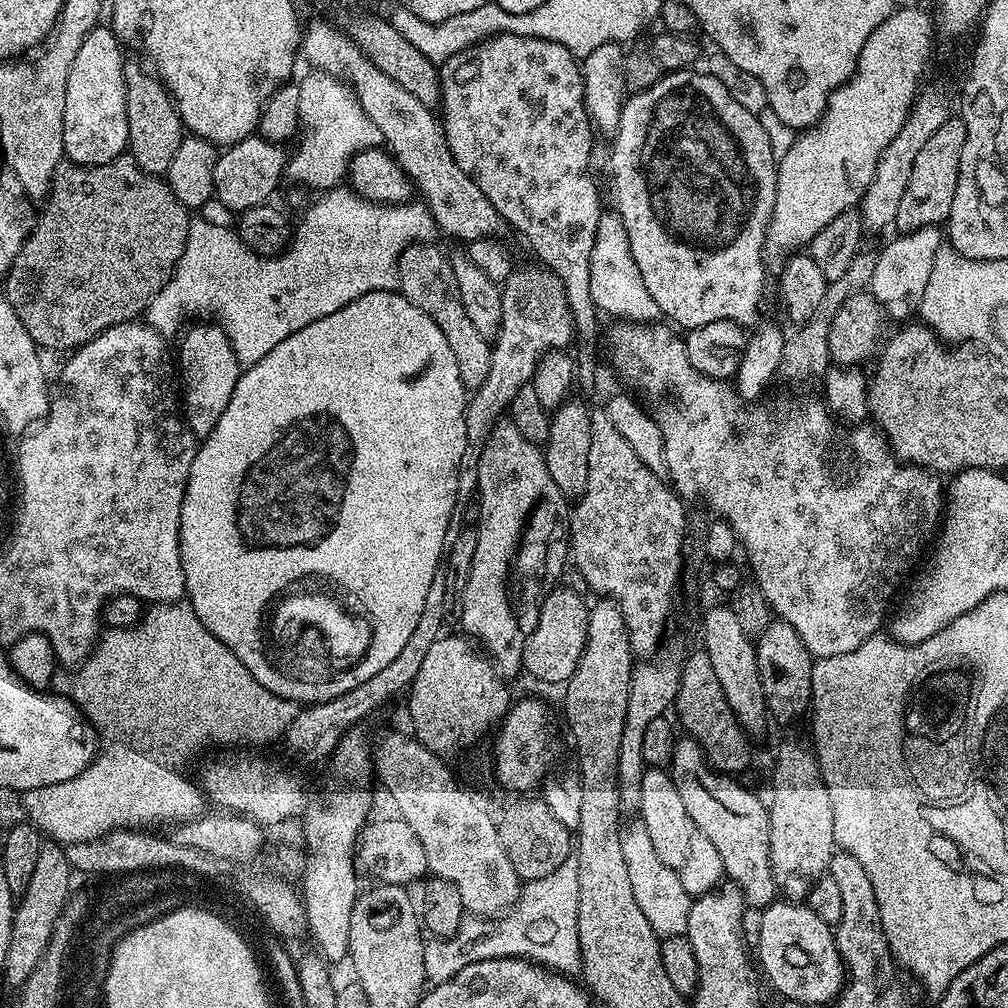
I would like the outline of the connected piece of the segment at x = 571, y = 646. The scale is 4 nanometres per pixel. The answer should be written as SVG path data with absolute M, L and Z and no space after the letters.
M557 586L542 602L538 622L524 647L523 671L544 684L567 685L586 646L589 605L572 588Z

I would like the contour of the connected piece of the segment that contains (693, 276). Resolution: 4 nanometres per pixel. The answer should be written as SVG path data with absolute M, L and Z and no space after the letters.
M685 70L661 75L654 86L641 92L633 92L625 99L622 110L622 122L618 122L618 130L612 144L612 188L616 191L615 215L620 217L626 226L626 238L630 238L630 254L634 254L634 263L642 273L642 282L646 282L646 290L654 302L658 302L661 313L673 325L681 324L684 330L701 328L710 322L733 320L741 326L755 325L756 311L760 308L760 299L764 296L764 260L766 261L766 236L761 229L767 225L774 210L774 194L776 193L776 166L778 159L772 153L767 132L762 128L757 113L745 110L734 98L730 98L730 90L718 82L707 71Z

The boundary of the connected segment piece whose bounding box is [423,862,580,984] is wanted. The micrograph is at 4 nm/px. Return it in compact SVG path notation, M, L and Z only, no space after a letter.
M576 865L558 866L546 878L527 881L520 889L516 903L495 918L469 915L450 937L431 937L425 941L423 965L426 978L434 984L448 981L474 962L518 956L533 964L543 964L553 972L571 973L580 966L578 942L578 882Z

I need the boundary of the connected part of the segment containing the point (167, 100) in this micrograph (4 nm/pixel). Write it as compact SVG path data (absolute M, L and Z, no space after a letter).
M128 62L124 65L128 115L127 151L134 158L134 162L138 162L142 171L163 177L170 162L174 162L174 154L178 154L178 146L183 142L186 132L180 123L180 113L176 111L172 93L164 87L164 81L159 75L149 72L140 64Z

